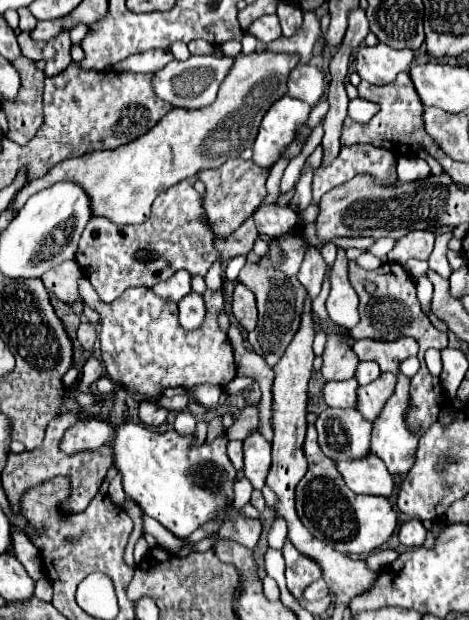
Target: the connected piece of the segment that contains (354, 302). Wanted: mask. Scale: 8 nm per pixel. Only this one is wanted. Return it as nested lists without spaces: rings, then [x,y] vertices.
[[[345,249],[337,251],[337,261],[333,265],[329,281],[331,281],[331,293],[327,299],[327,313],[335,323],[353,329],[359,323],[359,297],[347,279]]]

